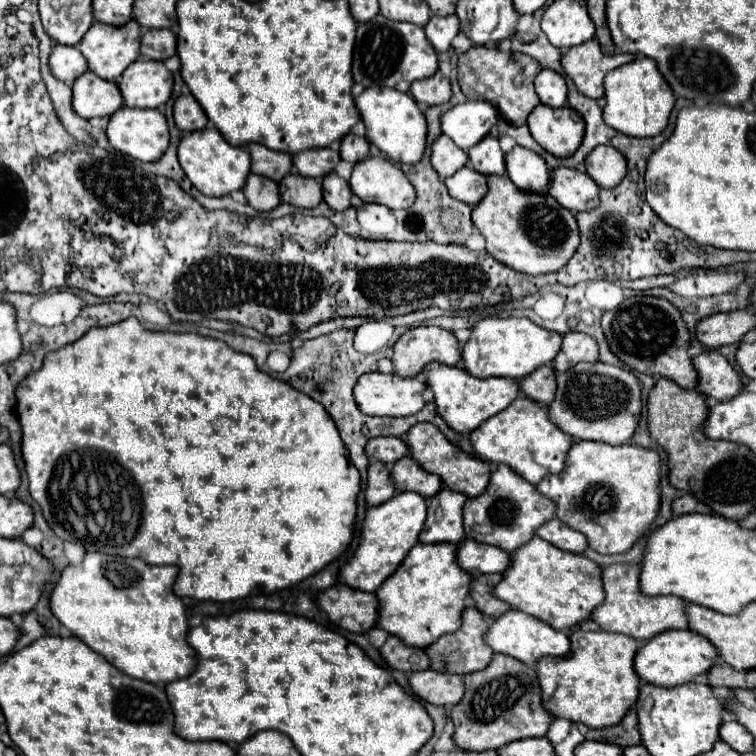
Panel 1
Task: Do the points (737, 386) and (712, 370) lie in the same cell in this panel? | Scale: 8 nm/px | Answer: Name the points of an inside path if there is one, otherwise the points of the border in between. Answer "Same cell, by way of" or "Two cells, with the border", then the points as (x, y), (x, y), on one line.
Same cell, by way of (736, 384)

